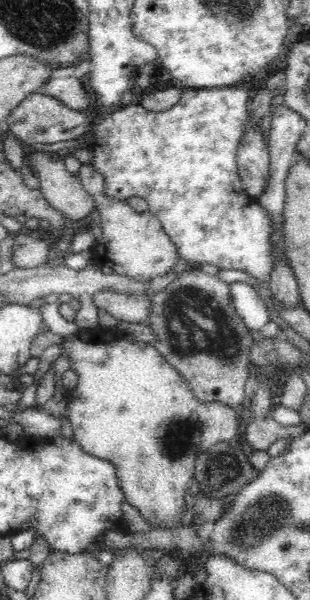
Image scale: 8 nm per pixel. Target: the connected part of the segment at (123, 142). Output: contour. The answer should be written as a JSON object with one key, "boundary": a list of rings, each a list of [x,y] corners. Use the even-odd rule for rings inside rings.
{"boundary":[[[234,86],[212,89],[185,89],[182,92],[181,100],[169,110],[162,112],[152,112],[145,110],[140,104],[130,104],[120,108],[118,111],[108,114],[106,118],[96,120],[92,129],[92,150],[94,150],[94,160],[91,168],[99,172],[103,178],[103,190],[107,198],[111,200],[125,201],[131,196],[144,198],[148,203],[147,209],[161,222],[165,233],[176,245],[179,254],[180,267],[199,267],[200,264],[213,264],[219,270],[243,270],[250,276],[258,278],[260,281],[267,281],[269,274],[274,268],[274,245],[270,241],[272,236],[272,217],[268,211],[258,203],[252,201],[248,195],[243,194],[239,170],[237,167],[236,152],[240,146],[240,138],[244,134],[244,124],[248,120],[250,110],[250,90],[246,86]]]}

